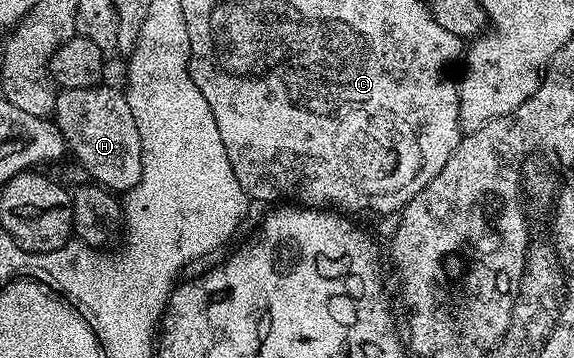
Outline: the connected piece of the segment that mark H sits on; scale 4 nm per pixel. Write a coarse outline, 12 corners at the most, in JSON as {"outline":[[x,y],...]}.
{"outline":[[113,87],[61,89],[53,110],[92,182],[128,193],[139,125]]}

